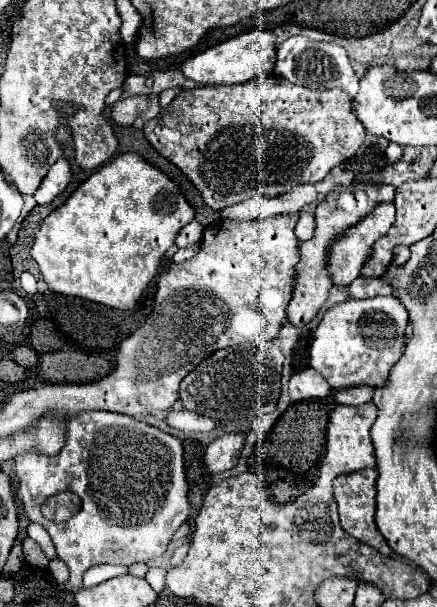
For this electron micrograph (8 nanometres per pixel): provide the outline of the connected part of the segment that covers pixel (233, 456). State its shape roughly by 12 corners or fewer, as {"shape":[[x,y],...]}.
{"shape":[[226,433],[206,447],[208,471],[238,463],[244,433]]}

